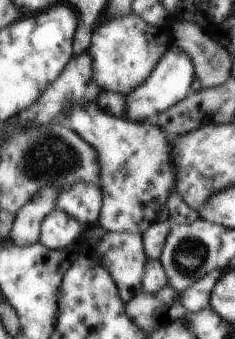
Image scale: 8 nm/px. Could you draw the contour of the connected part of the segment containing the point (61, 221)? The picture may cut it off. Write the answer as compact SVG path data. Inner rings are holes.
M54 208L41 224L39 242L49 250L62 251L77 240L82 228L73 217Z

